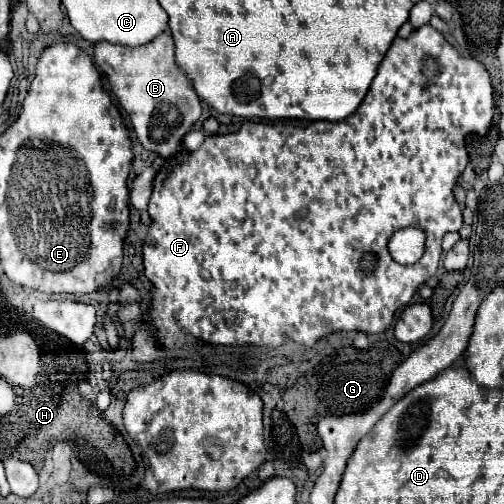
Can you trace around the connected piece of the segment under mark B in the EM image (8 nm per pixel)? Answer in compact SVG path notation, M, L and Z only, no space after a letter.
M165 31L141 47L123 47L101 41L95 45L93 61L105 73L119 105L129 113L141 145L165 159L175 155L189 127L201 117L201 101L175 65L171 33Z

